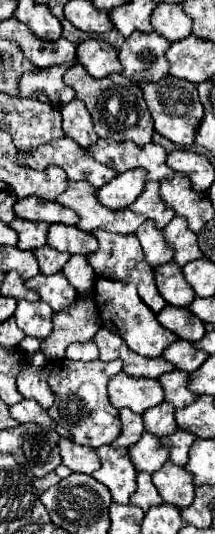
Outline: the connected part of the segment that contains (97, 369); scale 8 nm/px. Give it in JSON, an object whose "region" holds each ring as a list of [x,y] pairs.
{"region":[[[58,360],[52,366],[48,376],[52,390],[56,392],[56,402],[48,410],[48,414],[72,434],[72,440],[82,446],[100,448],[102,444],[110,444],[120,434],[120,412],[108,400],[108,380],[110,376],[122,370],[122,360],[102,362],[74,362],[74,360]]]}

